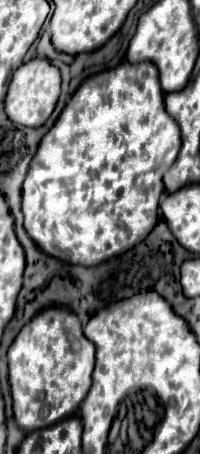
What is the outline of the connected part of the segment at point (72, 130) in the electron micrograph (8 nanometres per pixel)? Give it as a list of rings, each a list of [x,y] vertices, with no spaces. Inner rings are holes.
[[[152,62],[120,64],[80,84],[58,122],[42,138],[22,190],[24,228],[36,246],[68,264],[94,266],[140,244],[158,222],[162,174],[180,152],[178,124],[164,110],[158,68]]]

